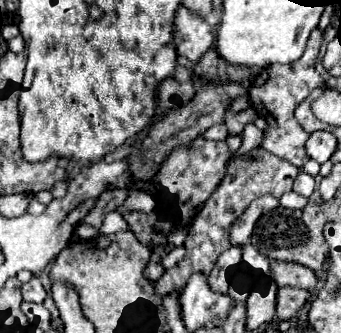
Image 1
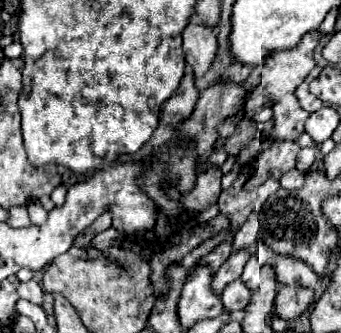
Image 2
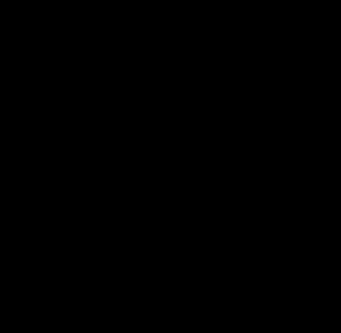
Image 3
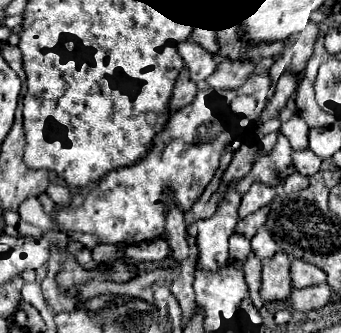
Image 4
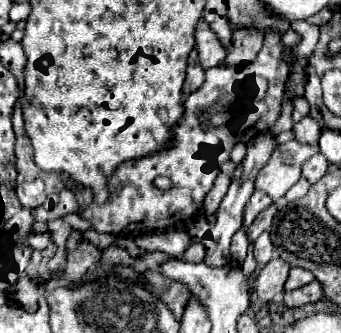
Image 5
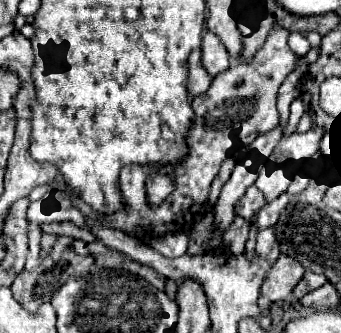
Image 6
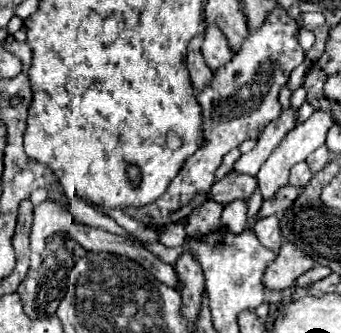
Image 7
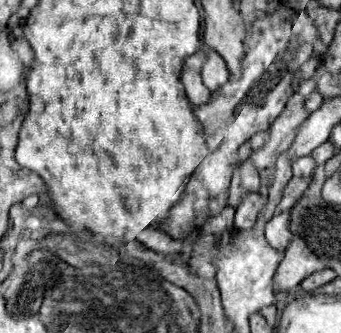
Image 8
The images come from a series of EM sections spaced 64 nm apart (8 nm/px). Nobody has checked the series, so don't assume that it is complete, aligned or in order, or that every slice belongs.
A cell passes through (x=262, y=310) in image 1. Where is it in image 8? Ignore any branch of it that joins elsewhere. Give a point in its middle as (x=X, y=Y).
(x=300, y=261)

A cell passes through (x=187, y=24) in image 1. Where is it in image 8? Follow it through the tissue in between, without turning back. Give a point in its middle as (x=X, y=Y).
(x=215, y=74)

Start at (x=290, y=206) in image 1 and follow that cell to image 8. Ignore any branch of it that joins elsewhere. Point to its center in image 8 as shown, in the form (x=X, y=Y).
(x=301, y=167)

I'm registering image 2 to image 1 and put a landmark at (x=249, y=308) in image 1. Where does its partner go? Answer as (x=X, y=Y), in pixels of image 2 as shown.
(x=243, y=322)

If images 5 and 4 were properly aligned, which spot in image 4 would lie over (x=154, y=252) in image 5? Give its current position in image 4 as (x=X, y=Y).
(x=154, y=261)

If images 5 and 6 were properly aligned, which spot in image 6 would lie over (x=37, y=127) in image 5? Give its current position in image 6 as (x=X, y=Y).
(x=42, y=118)

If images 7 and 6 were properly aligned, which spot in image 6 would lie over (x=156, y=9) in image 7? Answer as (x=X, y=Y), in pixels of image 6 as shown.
(x=156, y=15)

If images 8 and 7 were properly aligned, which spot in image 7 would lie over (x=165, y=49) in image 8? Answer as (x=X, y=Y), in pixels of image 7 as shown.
(x=170, y=35)

